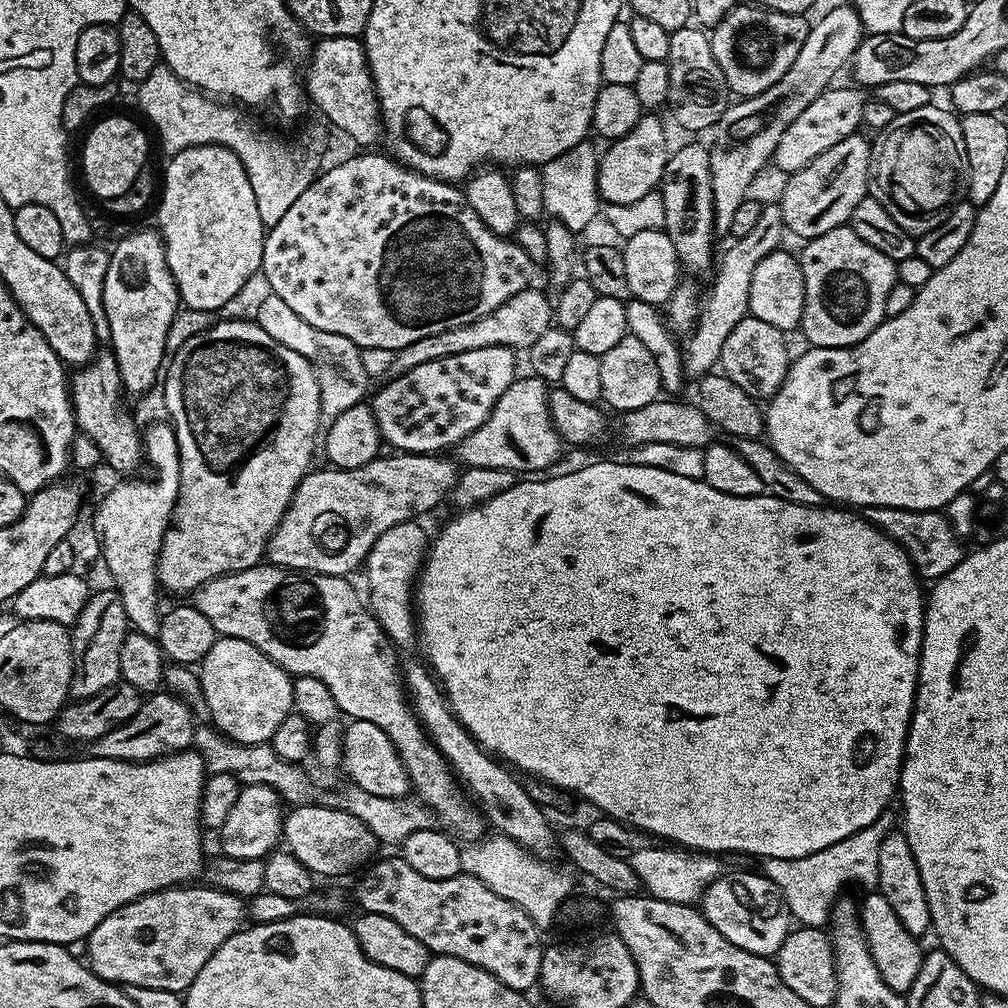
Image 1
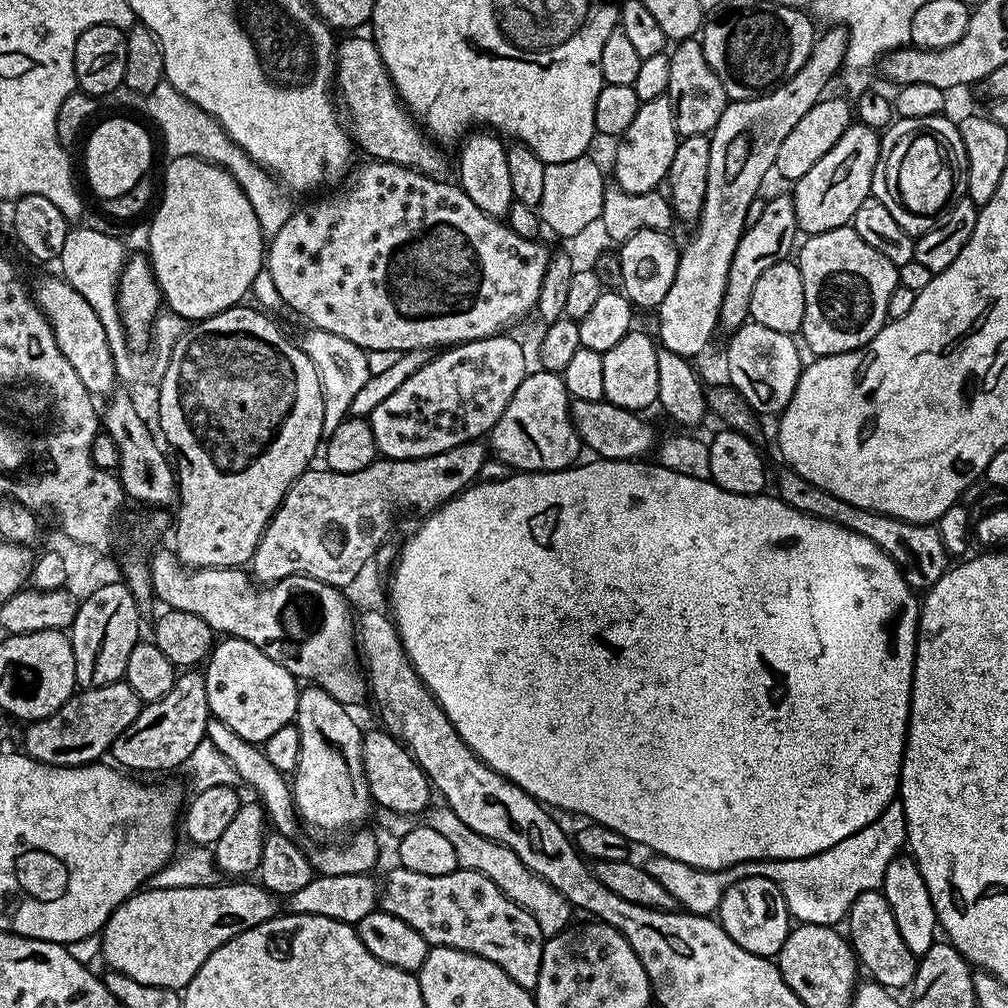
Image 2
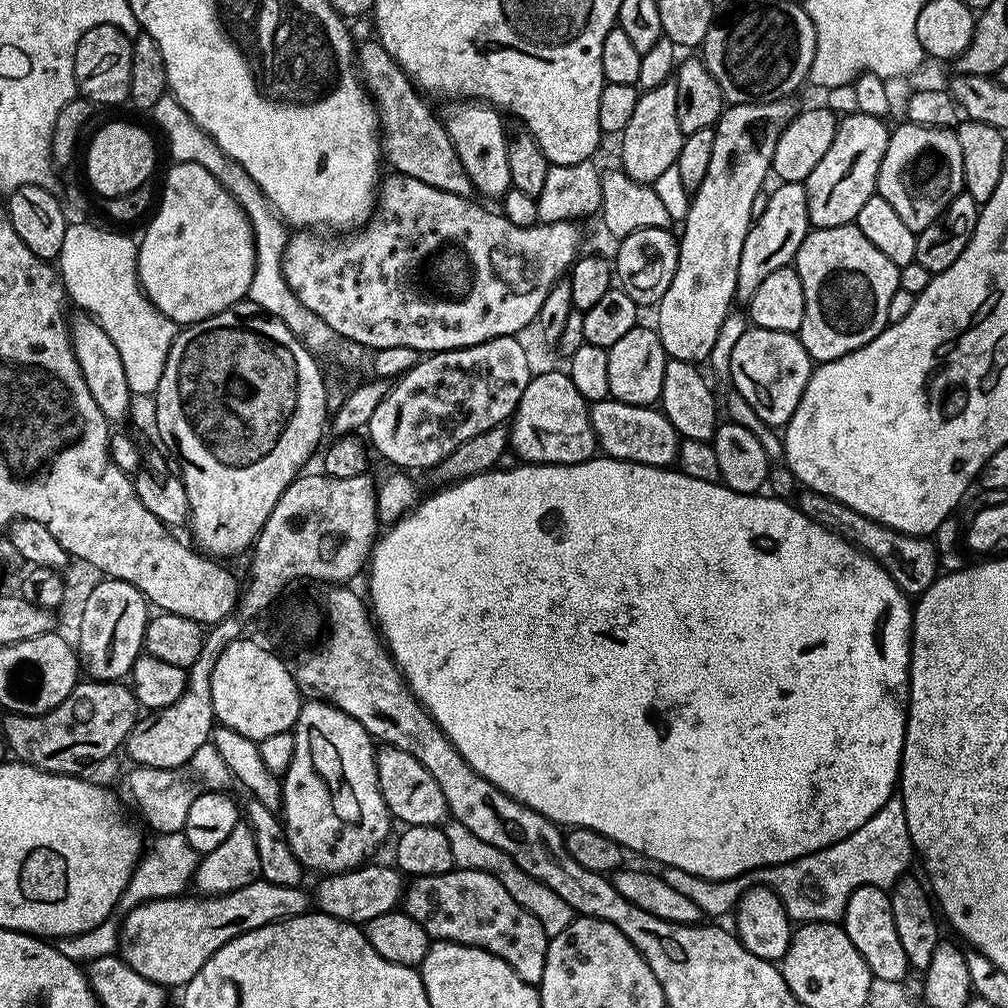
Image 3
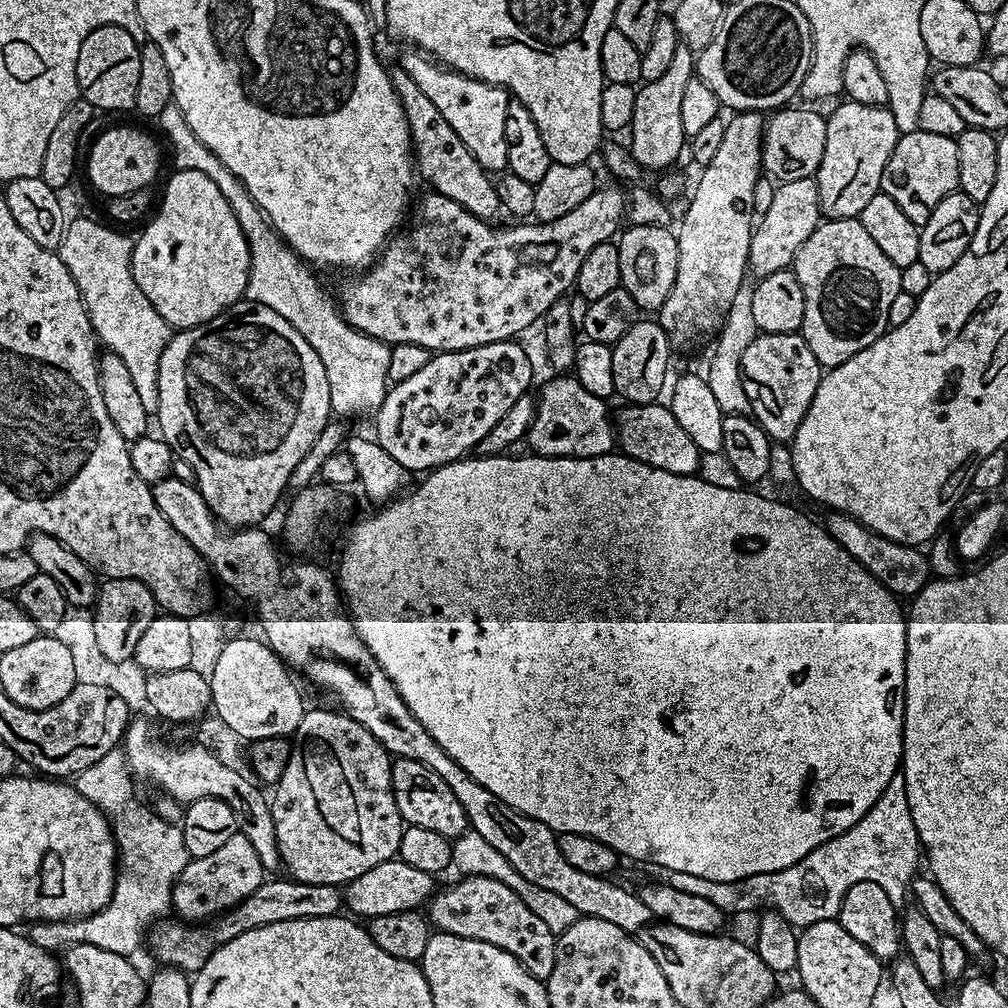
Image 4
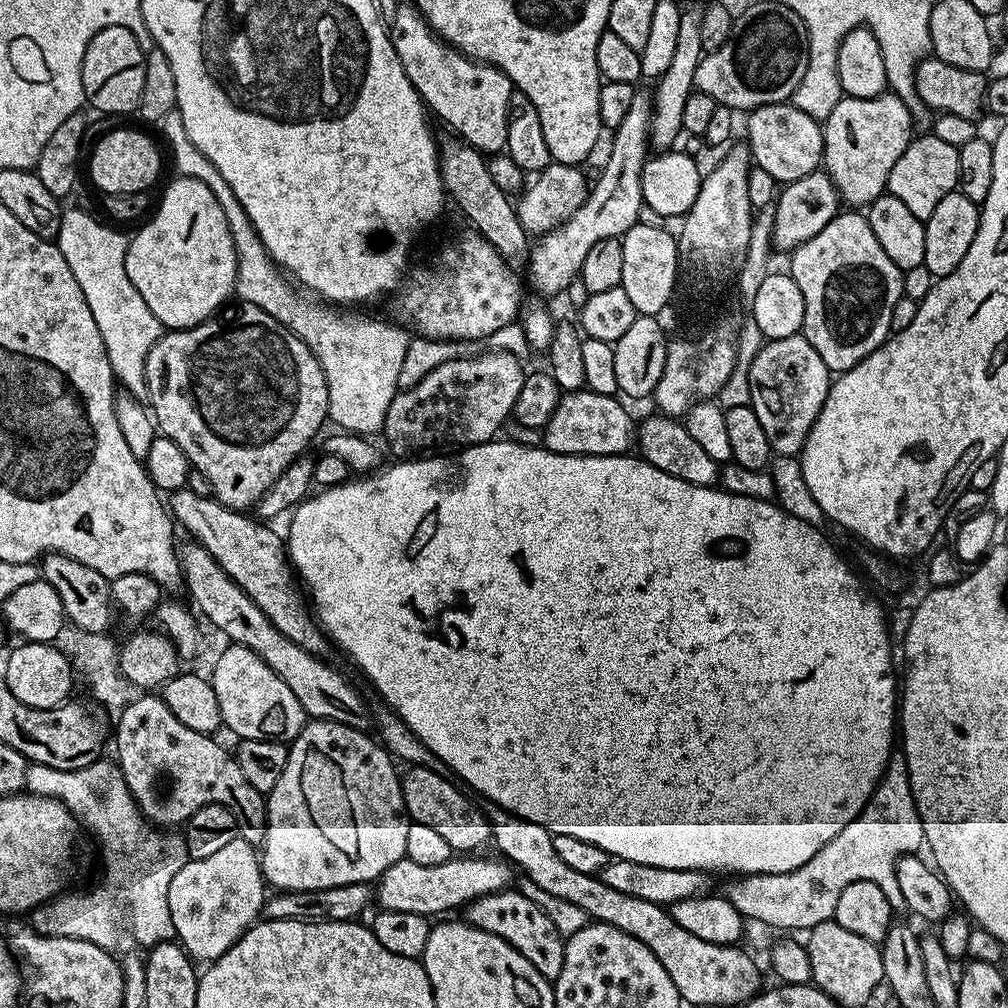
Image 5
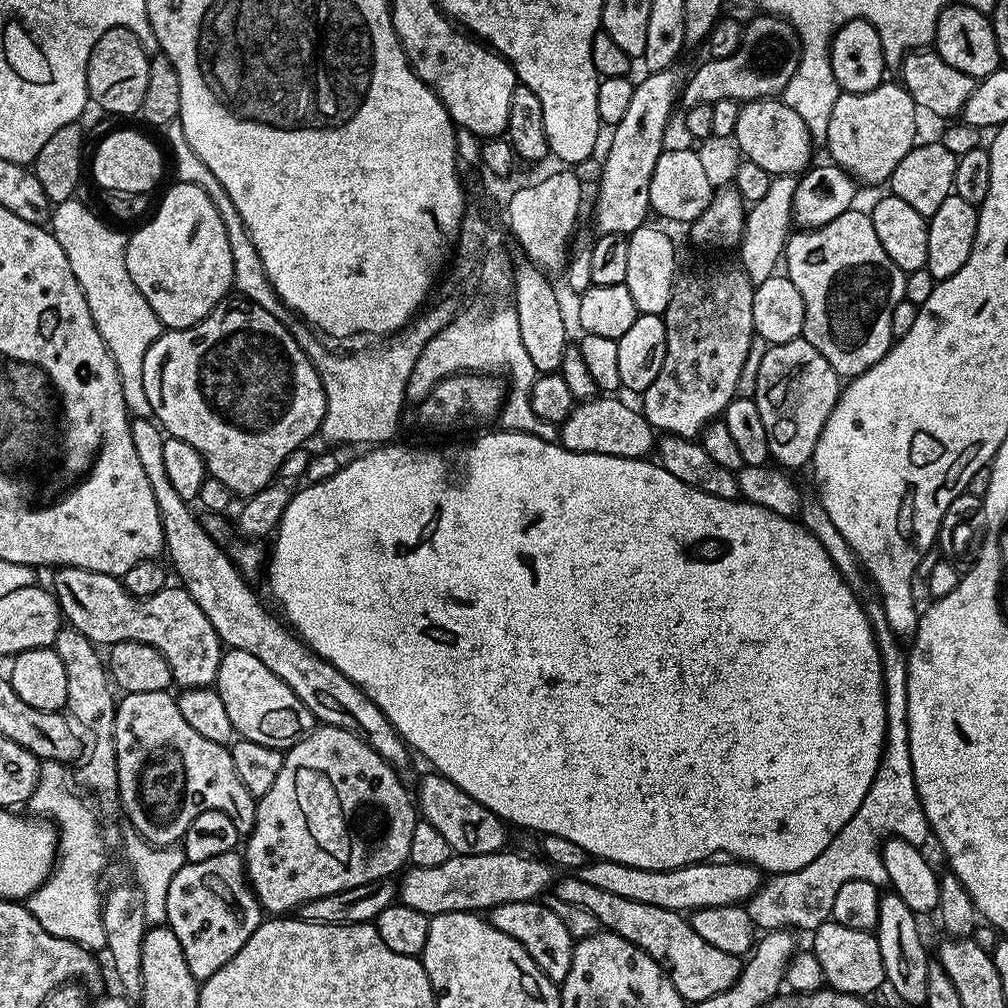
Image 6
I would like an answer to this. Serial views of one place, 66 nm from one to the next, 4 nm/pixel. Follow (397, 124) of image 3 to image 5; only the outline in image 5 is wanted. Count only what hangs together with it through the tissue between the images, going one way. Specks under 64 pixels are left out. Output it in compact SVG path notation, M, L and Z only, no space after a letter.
M452 138L448 145L439 149L440 177L445 193L464 211L464 216L473 224L475 231L490 241L509 265L519 268L529 259L530 236L524 231L522 222L516 216L516 210L509 193L498 190L494 178L488 169L485 153L477 148L469 148L459 139Z

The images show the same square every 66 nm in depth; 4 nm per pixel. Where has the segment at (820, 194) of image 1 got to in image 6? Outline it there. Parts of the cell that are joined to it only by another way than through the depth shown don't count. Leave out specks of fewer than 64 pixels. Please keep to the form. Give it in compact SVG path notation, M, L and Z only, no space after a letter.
M885 82L865 92L841 91L838 102L834 102L834 110L830 110L826 147L832 155L829 156L831 163L846 170L861 185L891 181L898 162L902 162L917 143L918 109L903 83L895 83Z

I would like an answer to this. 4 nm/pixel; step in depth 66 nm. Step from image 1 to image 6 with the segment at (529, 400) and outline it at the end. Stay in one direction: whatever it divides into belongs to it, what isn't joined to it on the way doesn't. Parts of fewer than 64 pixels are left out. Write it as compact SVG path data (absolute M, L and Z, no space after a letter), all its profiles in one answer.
M604 394L599 398L577 403L572 412L559 425L558 440L572 452L589 452L590 454L610 454L618 458L647 457L654 448L654 429L644 419L643 411L631 408L628 404L616 400L615 395Z

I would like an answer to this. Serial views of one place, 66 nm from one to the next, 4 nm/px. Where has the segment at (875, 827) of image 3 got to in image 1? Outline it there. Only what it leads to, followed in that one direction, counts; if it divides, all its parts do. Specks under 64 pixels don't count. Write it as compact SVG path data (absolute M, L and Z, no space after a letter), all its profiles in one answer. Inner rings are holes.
M885 810L870 826L858 830L858 834L850 834L850 838L842 838L842 842L834 842L834 846L826 846L826 850L818 850L814 854L789 860L765 859L762 875L770 882L774 882L774 886L778 886L791 919L797 925L806 928L824 928L829 923L832 907L841 899L843 892L840 891L847 884L875 885L880 873L878 852L886 834L893 831L893 828L891 811ZM660 846L664 848L637 847L628 865L638 874L640 887L645 893L659 900L675 904L695 905L703 897L707 888L722 874L722 868L715 855L705 854L679 846Z

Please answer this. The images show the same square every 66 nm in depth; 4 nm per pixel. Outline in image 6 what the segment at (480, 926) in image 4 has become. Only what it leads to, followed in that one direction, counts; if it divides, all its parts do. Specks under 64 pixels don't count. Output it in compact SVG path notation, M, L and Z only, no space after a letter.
M540 900L526 902L502 902L502 906L494 906L490 910L492 925L502 934L510 934L534 958L534 962L543 970L557 986L563 984L566 974L570 974L570 962L574 958L574 941L570 930L562 923L562 918L550 910L547 903Z

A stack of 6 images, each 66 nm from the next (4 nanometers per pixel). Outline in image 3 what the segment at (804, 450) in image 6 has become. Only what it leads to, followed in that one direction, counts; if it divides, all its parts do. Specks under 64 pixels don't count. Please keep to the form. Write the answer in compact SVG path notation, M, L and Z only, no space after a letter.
M749 326L742 338L738 338L734 354L730 354L727 375L732 376L735 395L750 402L760 424L780 430L790 422L794 410L798 410L798 402L806 390L806 382L810 382L813 367L814 361L802 346L799 335Z

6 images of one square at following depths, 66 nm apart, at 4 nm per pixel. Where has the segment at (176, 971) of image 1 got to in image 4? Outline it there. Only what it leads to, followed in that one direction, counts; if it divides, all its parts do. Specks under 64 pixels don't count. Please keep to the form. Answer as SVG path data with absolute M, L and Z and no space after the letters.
M280 878L265 879L264 883L258 886L258 890L254 890L254 894L247 896L229 912L223 913L211 926L193 926L188 922L180 923L172 918L165 919L151 933L150 944L152 940L153 954L164 963L161 965L169 969L194 974L207 962L215 948L225 944L230 938L238 938L238 934L246 930L254 930L258 926L270 926L274 922L290 922L298 918L326 918L335 916L341 911L342 892L337 885L311 884L291 878L276 879Z

